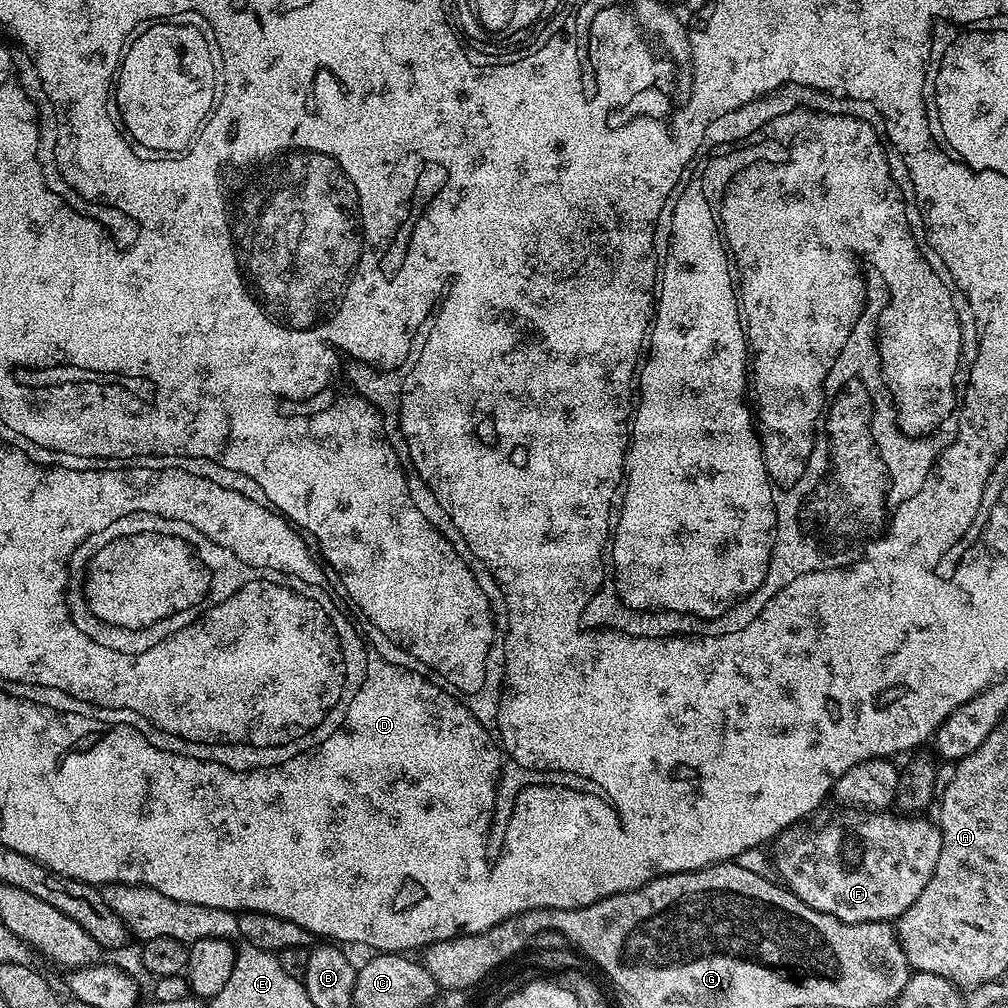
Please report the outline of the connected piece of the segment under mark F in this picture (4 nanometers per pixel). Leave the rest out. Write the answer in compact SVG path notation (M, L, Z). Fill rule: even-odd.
M852 810L845 820L828 820L812 833L789 830L781 832L774 841L776 872L788 888L806 906L822 914L830 914L842 922L895 922L918 902L918 894L926 890L926 882L934 878L938 854L942 854L942 834L935 823L923 815L909 818L892 810Z

